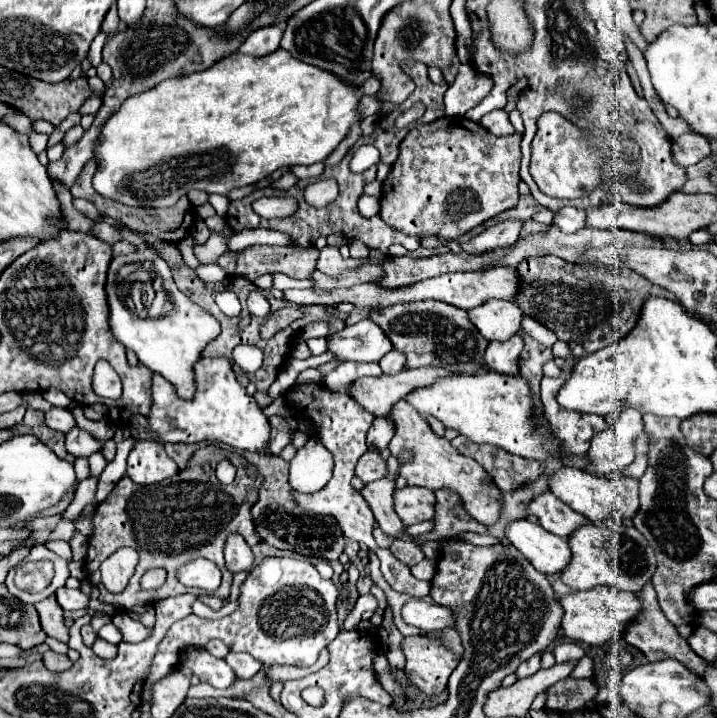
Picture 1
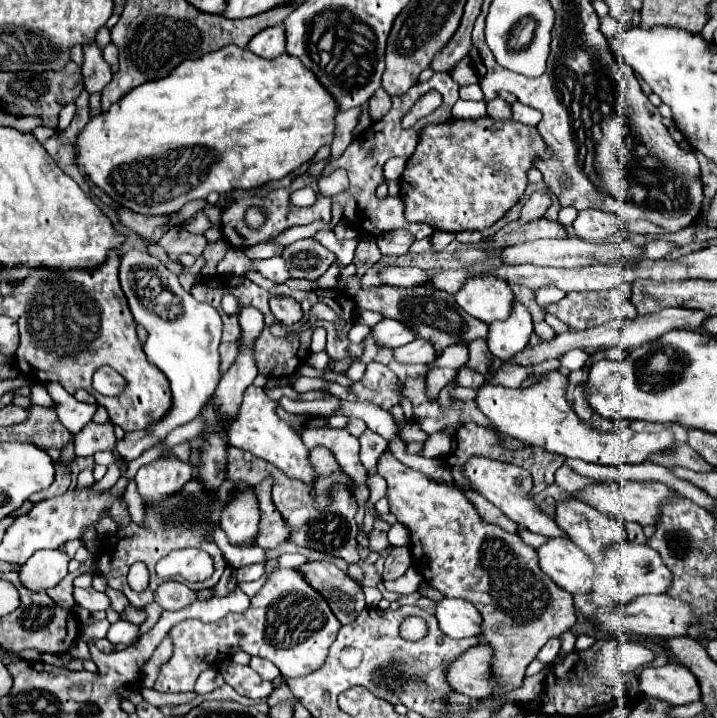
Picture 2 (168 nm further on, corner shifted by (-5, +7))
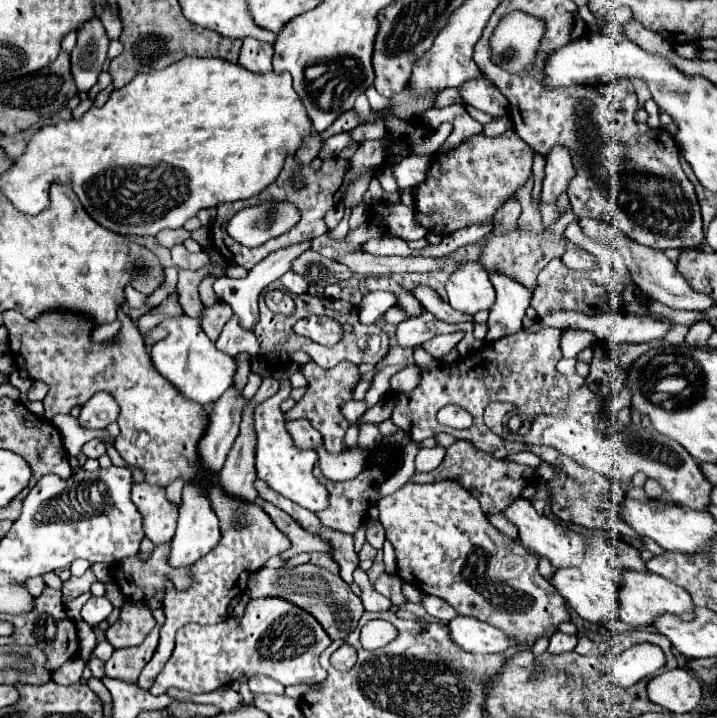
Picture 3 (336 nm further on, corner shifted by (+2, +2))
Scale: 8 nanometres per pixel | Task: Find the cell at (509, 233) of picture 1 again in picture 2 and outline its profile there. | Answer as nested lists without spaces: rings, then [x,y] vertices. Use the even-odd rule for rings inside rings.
[[[545,189],[535,191],[535,193],[529,197],[529,201],[525,203],[525,207],[523,207],[523,211],[521,211],[521,219],[519,219],[519,221],[533,221],[533,219],[541,219],[541,217],[545,215],[545,211],[549,209],[551,199],[553,199],[553,195],[551,195],[549,191],[545,191]]]

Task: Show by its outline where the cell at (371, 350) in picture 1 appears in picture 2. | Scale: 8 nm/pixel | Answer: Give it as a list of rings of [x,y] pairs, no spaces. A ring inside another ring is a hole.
[[[383,319],[371,331],[373,331],[375,339],[385,347],[401,347],[401,345],[407,345],[409,341],[417,339],[417,333],[413,329],[409,329],[407,325],[403,325],[401,321],[395,321],[395,319]]]

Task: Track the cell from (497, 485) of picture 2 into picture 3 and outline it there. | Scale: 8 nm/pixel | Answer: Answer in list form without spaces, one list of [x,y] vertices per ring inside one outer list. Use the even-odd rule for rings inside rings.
[[[518,496],[510,502],[510,506],[506,506],[504,510],[504,516],[506,520],[510,520],[516,528],[518,528],[518,536],[522,540],[522,546],[526,546],[528,550],[540,554],[540,556],[546,556],[552,566],[556,568],[564,568],[564,566],[578,566],[580,560],[582,560],[582,554],[586,550],[586,542],[580,534],[576,534],[574,530],[570,530],[568,526],[556,522],[556,520],[550,520],[546,518],[544,514],[538,514],[532,506],[532,502],[528,502],[526,498]]]

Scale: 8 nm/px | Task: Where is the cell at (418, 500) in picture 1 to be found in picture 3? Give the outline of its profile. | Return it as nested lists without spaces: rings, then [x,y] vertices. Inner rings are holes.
[[[442,480],[442,482],[432,482],[432,484],[406,482],[406,484],[404,484],[400,490],[396,490],[394,494],[384,496],[376,506],[378,506],[378,512],[380,512],[380,522],[382,522],[384,530],[386,530],[386,538],[392,542],[394,552],[396,552],[398,576],[400,576],[404,582],[408,582],[408,584],[416,586],[418,590],[422,590],[424,594],[434,594],[434,596],[438,596],[438,598],[444,598],[458,614],[470,614],[470,616],[474,616],[474,618],[480,618],[482,622],[488,622],[488,624],[496,626],[498,630],[504,630],[504,634],[510,634],[512,642],[514,642],[516,646],[520,646],[520,648],[530,648],[538,638],[542,638],[542,636],[552,636],[552,634],[558,630],[558,626],[560,626],[562,622],[568,622],[568,620],[570,620],[570,614],[568,614],[568,610],[566,610],[564,598],[550,586],[550,582],[548,582],[546,578],[542,578],[542,576],[538,574],[538,560],[536,560],[536,556],[530,554],[530,552],[528,552],[524,546],[520,546],[516,540],[512,540],[512,538],[504,536],[502,532],[498,532],[498,530],[488,522],[488,518],[486,518],[486,514],[482,512],[478,500],[476,500],[470,492],[466,492],[456,480]]]

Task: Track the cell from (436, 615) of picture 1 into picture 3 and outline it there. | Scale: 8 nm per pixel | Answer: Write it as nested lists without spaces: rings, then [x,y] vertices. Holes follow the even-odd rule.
[[[456,616],[452,622],[448,622],[450,638],[466,652],[478,652],[478,654],[494,654],[504,652],[508,646],[512,646],[510,638],[496,630],[490,624],[484,624],[472,616]]]

